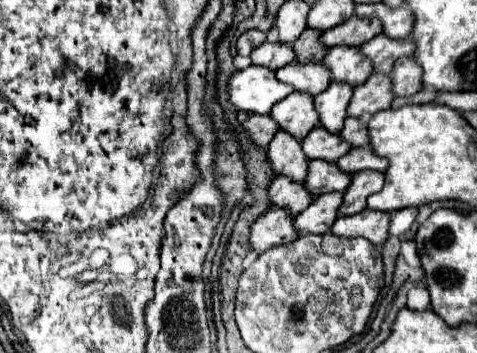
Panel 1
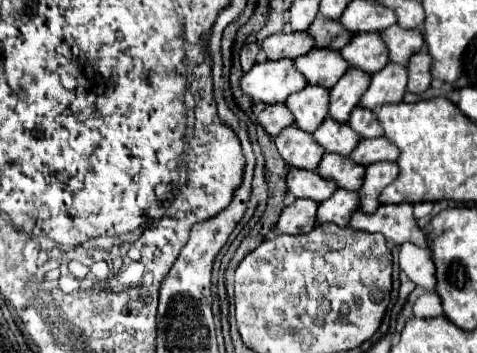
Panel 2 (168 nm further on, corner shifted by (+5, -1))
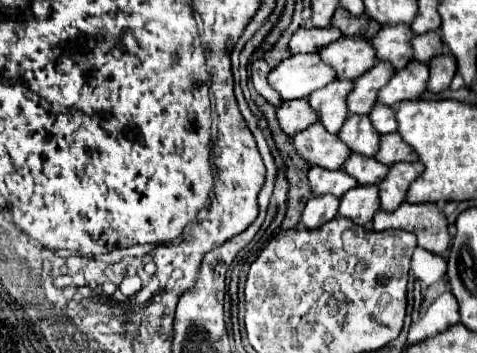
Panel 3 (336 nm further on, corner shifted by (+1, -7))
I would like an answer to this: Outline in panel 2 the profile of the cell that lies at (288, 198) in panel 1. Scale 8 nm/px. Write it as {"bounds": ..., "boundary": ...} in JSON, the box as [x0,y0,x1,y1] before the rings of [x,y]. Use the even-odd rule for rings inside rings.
{"bounds":[286,168,336,202],"boundary":[[[296,168],[288,170],[286,188],[296,198],[310,198],[314,202],[322,202],[330,198],[330,194],[336,190],[332,182],[324,182],[324,178],[320,178],[316,172],[296,170]]]}

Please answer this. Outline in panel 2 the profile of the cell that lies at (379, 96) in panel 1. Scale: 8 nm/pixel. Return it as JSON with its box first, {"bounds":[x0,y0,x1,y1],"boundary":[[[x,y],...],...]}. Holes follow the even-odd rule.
{"bounds":[360,64,408,110],"boundary":[[[386,64],[382,70],[370,76],[370,86],[360,98],[360,106],[376,110],[378,106],[390,102],[402,102],[402,96],[406,92],[406,80],[408,78],[404,74],[404,66]]]}

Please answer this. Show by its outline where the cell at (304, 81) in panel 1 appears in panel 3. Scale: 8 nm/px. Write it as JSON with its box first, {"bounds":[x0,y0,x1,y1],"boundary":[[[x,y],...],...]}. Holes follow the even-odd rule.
{"bounds":[320,36,378,80],"boundary":[[[342,36],[322,48],[320,56],[336,68],[340,80],[356,80],[378,62],[372,42],[364,36]]]}

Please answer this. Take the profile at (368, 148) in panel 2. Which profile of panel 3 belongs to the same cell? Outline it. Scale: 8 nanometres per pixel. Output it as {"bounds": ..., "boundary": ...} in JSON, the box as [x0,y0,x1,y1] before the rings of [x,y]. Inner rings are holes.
{"bounds":[376,132,418,164],"boundary":[[[398,132],[382,136],[380,140],[380,152],[376,154],[376,160],[382,160],[382,164],[396,164],[396,162],[414,162],[418,160],[418,154],[398,136]]]}

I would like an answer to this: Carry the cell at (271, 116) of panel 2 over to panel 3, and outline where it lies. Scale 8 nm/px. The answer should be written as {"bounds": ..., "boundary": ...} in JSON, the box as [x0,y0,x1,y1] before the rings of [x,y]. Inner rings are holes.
{"bounds":[276,98,318,136],"boundary":[[[306,98],[282,102],[282,106],[276,110],[276,116],[278,116],[282,130],[290,136],[294,136],[300,130],[306,130],[308,126],[318,122],[318,112],[312,112],[312,106],[308,104]]]}

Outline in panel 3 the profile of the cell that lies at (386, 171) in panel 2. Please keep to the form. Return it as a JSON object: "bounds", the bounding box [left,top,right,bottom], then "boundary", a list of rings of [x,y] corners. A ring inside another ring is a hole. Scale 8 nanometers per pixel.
{"bounds":[380,162,424,210],"boundary":[[[400,162],[394,164],[388,176],[380,182],[380,202],[382,210],[396,210],[404,200],[412,180],[416,180],[424,172],[424,164],[420,162]]]}

